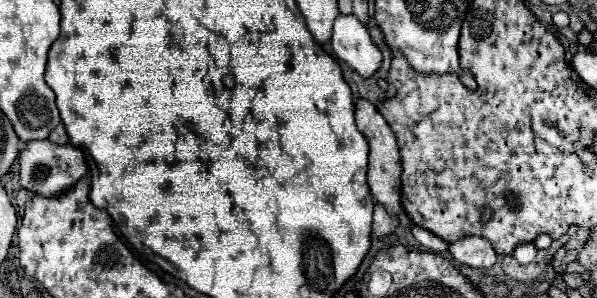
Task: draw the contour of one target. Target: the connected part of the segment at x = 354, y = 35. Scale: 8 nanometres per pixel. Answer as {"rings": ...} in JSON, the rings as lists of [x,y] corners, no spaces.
{"rings":[[[337,16],[331,46],[335,56],[363,78],[373,76],[381,68],[383,54],[373,44],[367,28],[355,16]]]}

